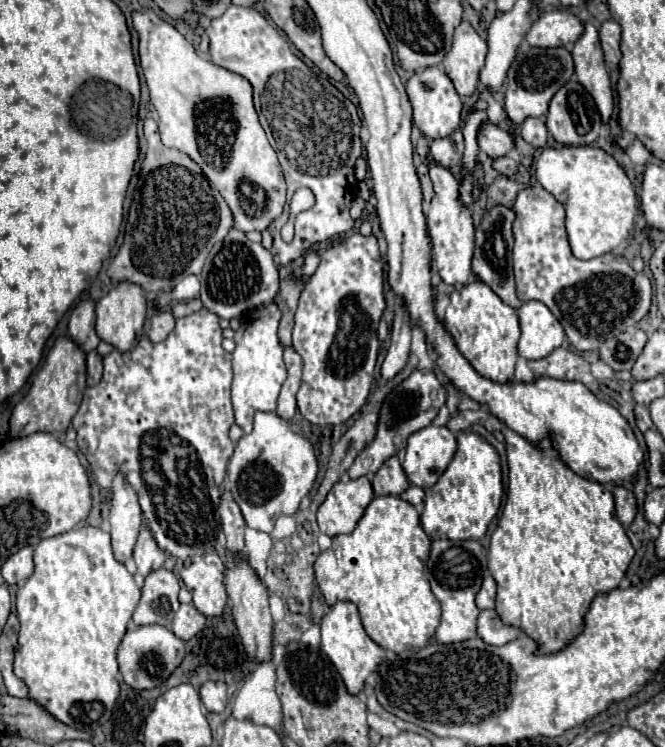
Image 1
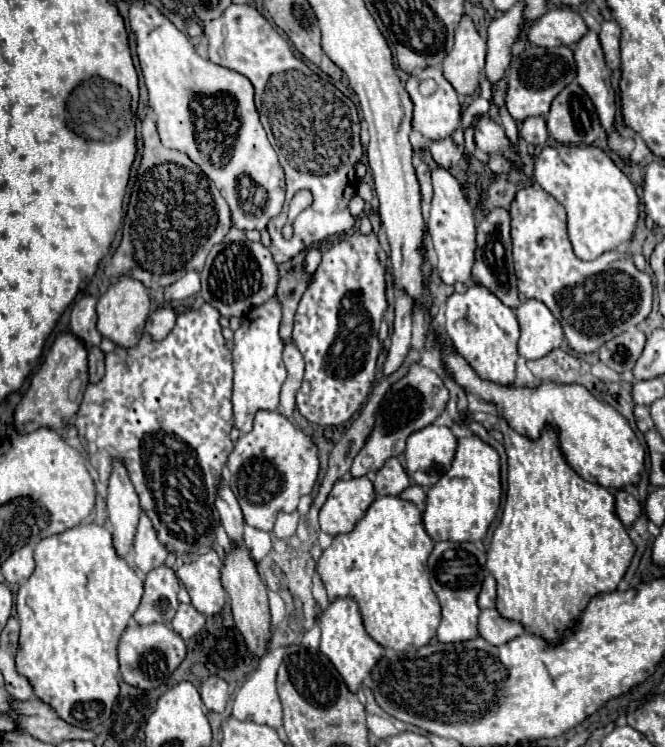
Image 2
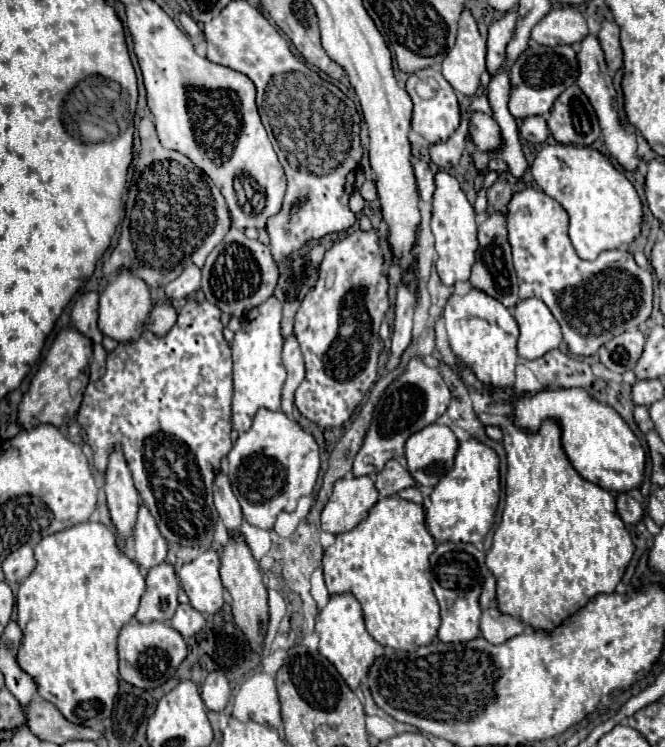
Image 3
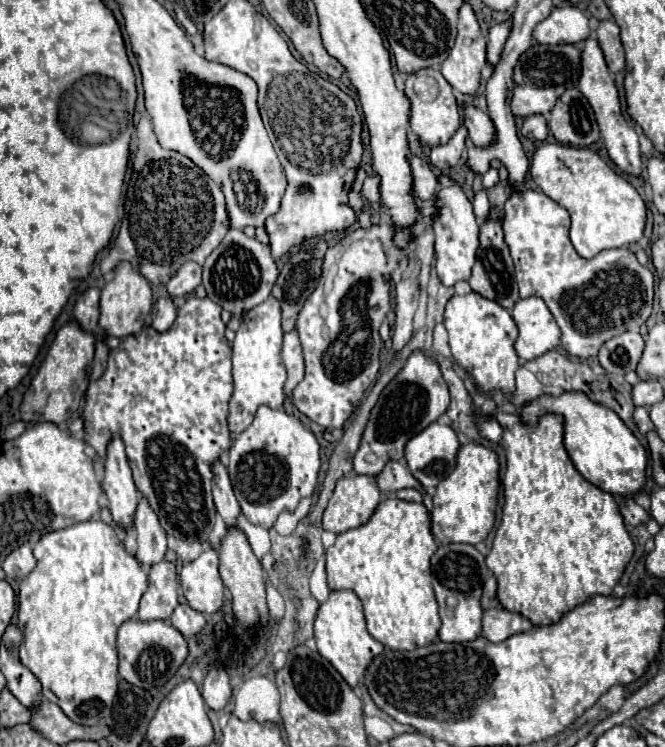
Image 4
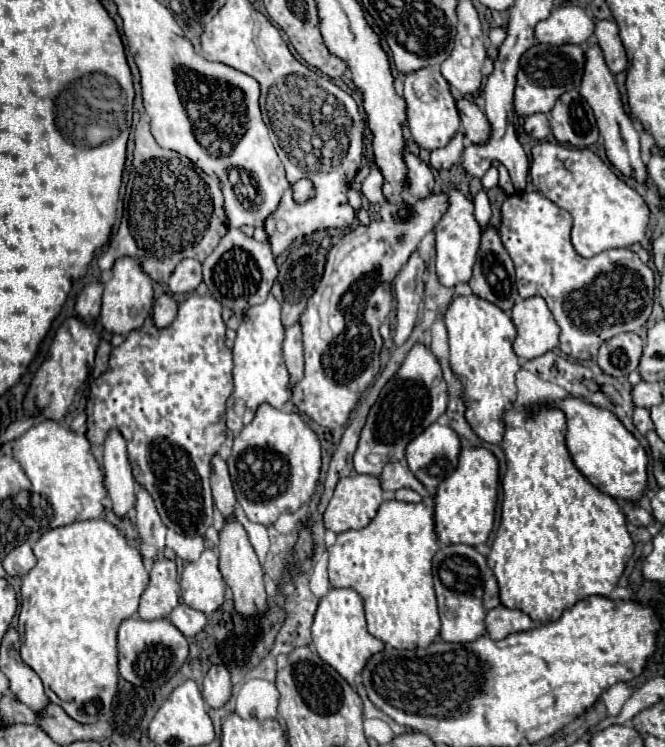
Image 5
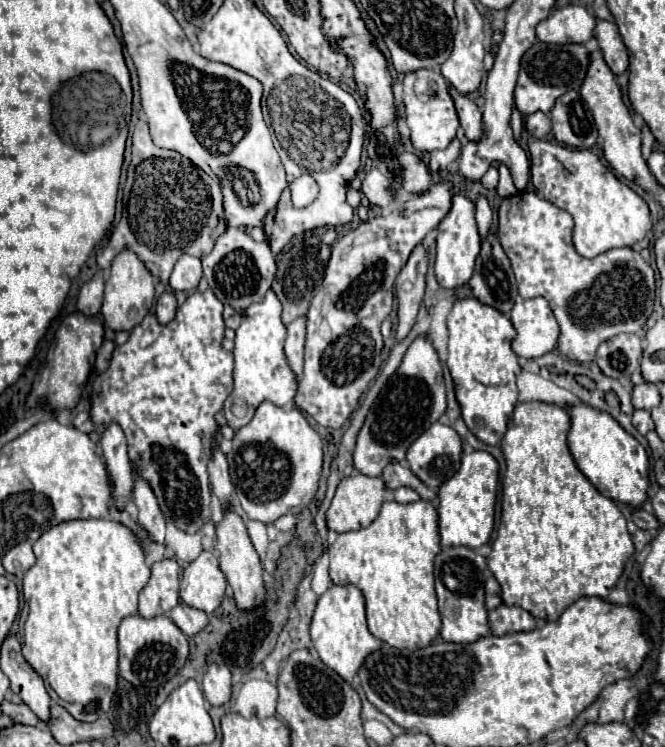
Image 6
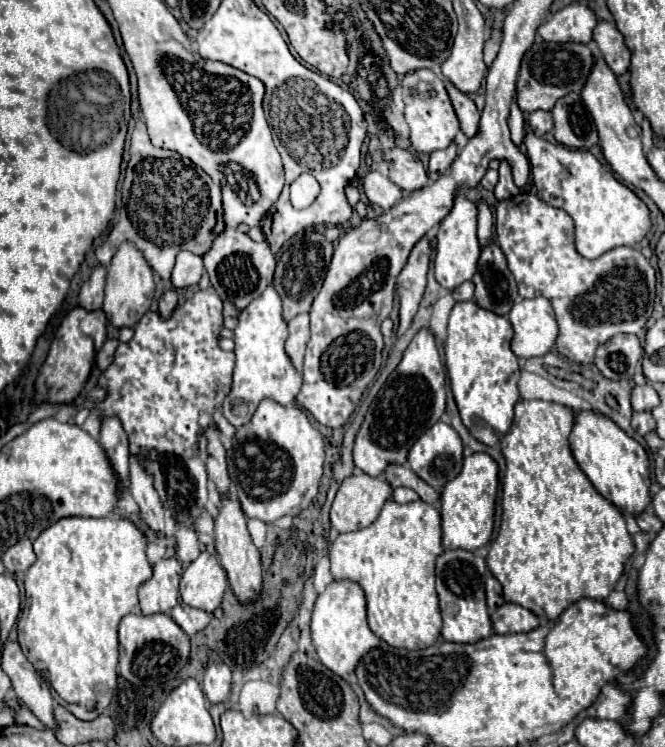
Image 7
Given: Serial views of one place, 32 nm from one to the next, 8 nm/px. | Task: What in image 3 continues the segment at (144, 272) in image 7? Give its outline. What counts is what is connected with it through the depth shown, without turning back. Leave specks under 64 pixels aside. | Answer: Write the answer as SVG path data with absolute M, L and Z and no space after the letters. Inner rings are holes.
M120 268L116 278L108 282L104 292L100 294L100 318L98 318L98 328L102 330L104 336L110 336L118 342L134 342L140 338L146 318L152 310L152 298L150 298L150 288L142 278L138 278L130 268Z

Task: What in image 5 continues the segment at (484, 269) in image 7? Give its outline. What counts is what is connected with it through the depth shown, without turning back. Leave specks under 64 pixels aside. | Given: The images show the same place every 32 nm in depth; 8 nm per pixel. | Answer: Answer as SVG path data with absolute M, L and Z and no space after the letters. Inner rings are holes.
M488 226L488 230L482 234L480 252L468 286L476 296L496 304L506 314L510 314L518 298L514 266L500 240L500 232L494 226Z

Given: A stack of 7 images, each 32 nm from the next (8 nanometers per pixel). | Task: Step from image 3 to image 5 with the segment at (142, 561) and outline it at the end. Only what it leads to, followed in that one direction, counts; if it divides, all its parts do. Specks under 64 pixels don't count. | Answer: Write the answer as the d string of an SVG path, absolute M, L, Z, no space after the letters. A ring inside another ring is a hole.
M138 486L136 492L136 526L140 532L140 552L148 560L158 550L164 548L164 536L166 526L162 524L162 518L154 506L154 500L150 498L150 492L142 486Z

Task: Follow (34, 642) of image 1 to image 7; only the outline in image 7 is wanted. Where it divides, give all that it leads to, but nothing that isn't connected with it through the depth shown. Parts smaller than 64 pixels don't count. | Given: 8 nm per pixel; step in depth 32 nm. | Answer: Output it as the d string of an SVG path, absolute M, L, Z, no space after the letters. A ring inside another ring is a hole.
M68 516L42 530L34 540L34 552L38 560L24 578L26 600L18 618L18 642L38 672L50 672L48 684L54 700L76 718L94 720L104 714L116 690L118 624L122 616L136 610L138 588L152 574L146 558L146 536L126 518Z

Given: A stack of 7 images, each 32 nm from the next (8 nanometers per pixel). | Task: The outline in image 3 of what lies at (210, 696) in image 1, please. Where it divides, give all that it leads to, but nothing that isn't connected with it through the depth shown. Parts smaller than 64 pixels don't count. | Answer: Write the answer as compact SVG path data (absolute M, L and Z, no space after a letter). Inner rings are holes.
M220 670L210 672L204 680L204 684L200 686L200 694L202 694L204 704L210 710L216 710L216 712L224 710L228 704L228 698L230 698L230 684L228 684L228 678L224 676L224 672L220 672Z

